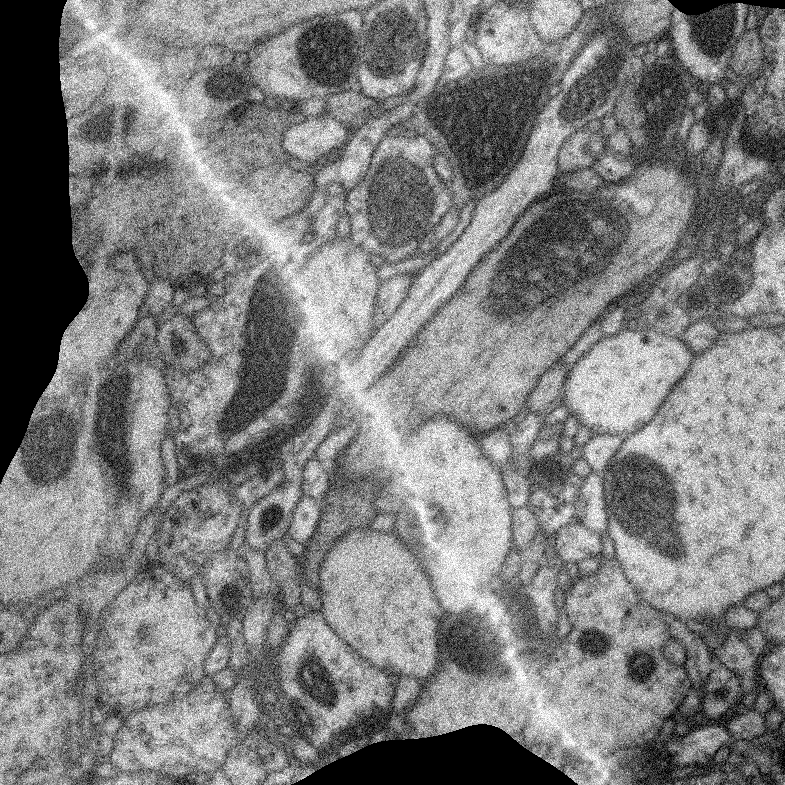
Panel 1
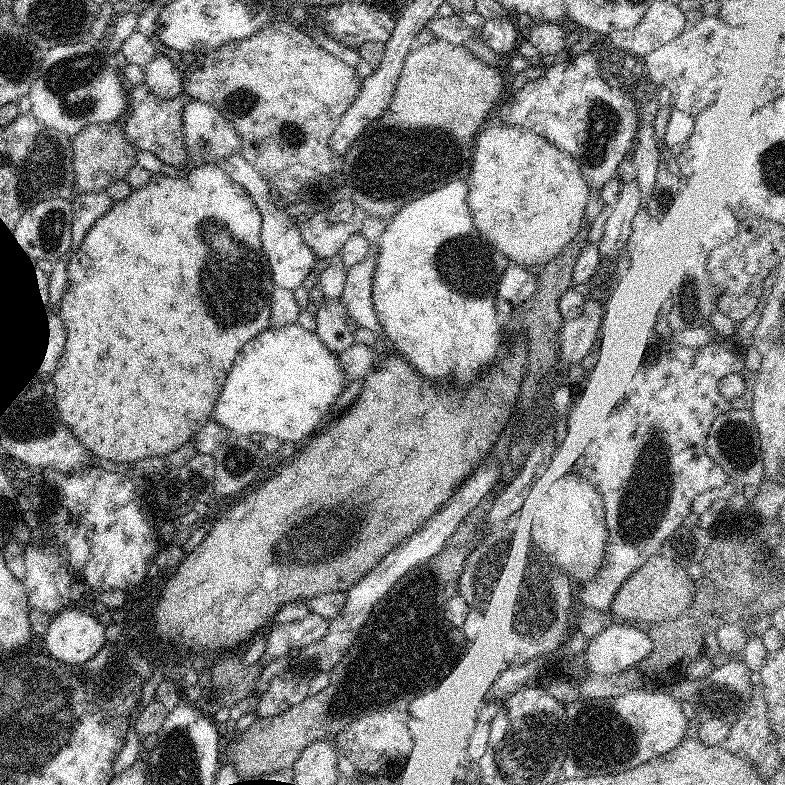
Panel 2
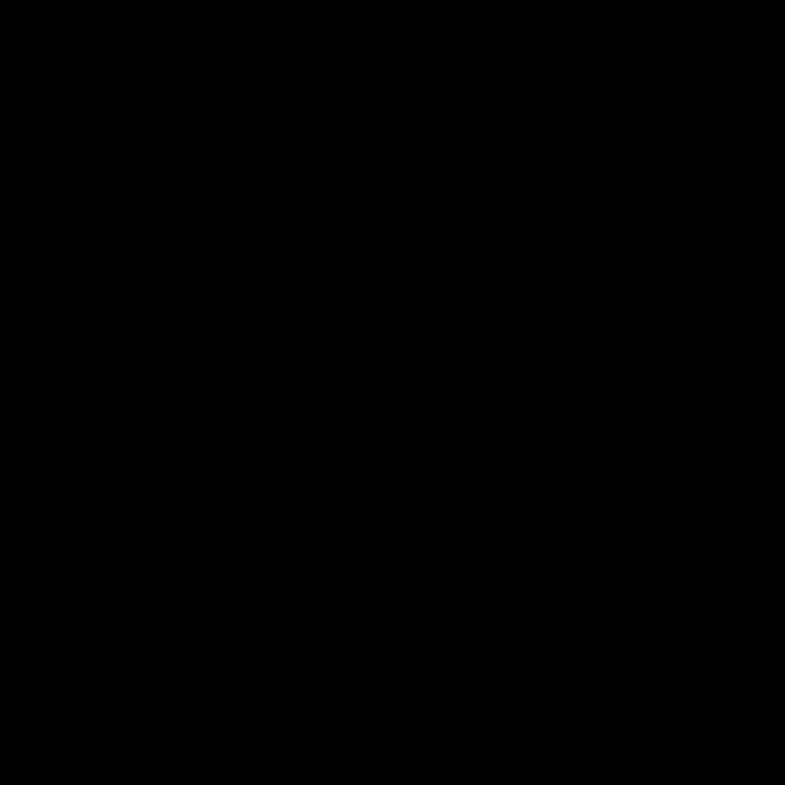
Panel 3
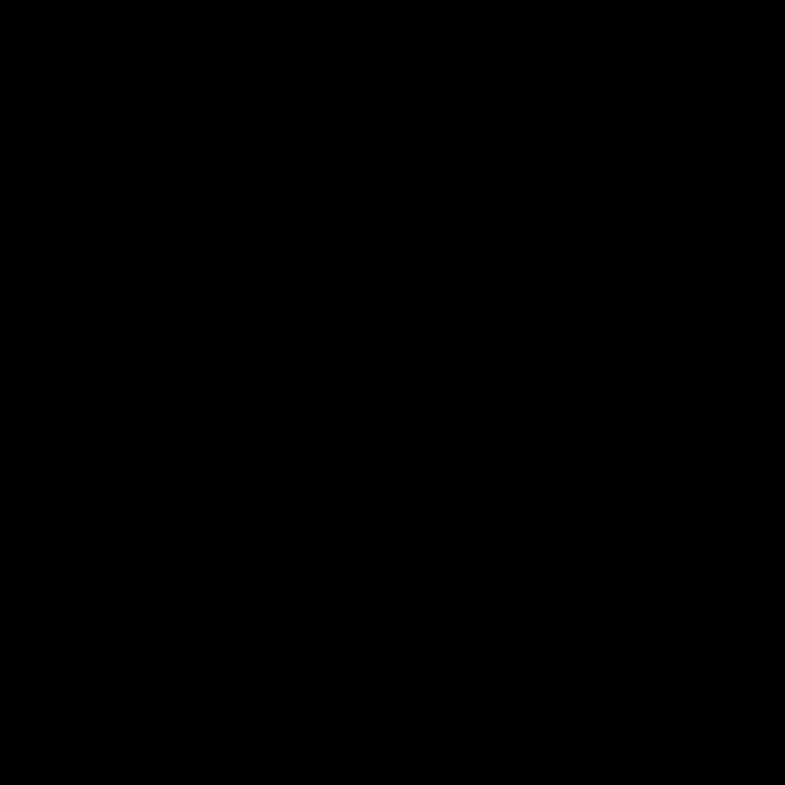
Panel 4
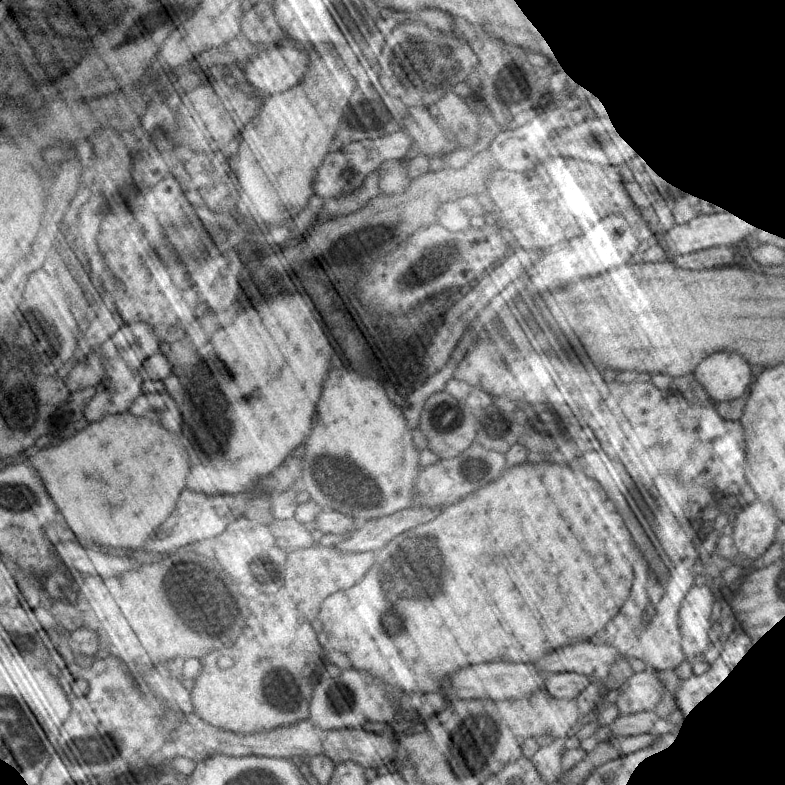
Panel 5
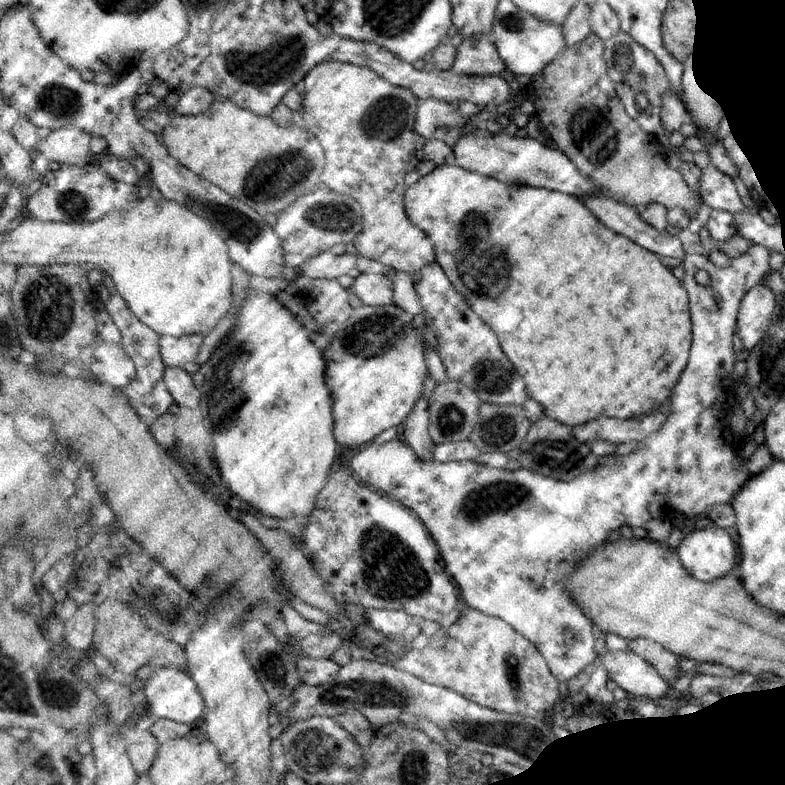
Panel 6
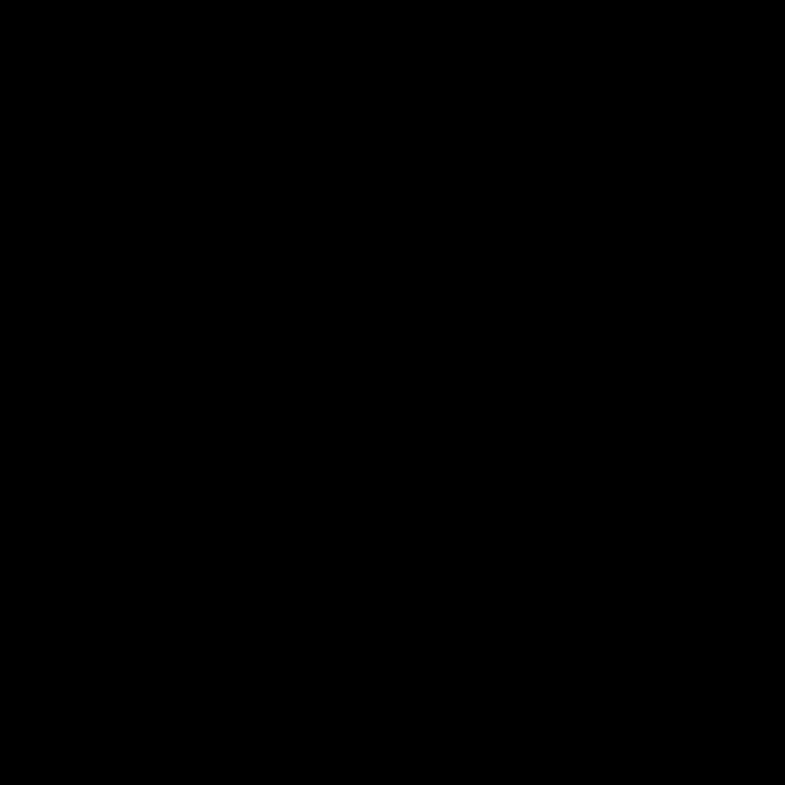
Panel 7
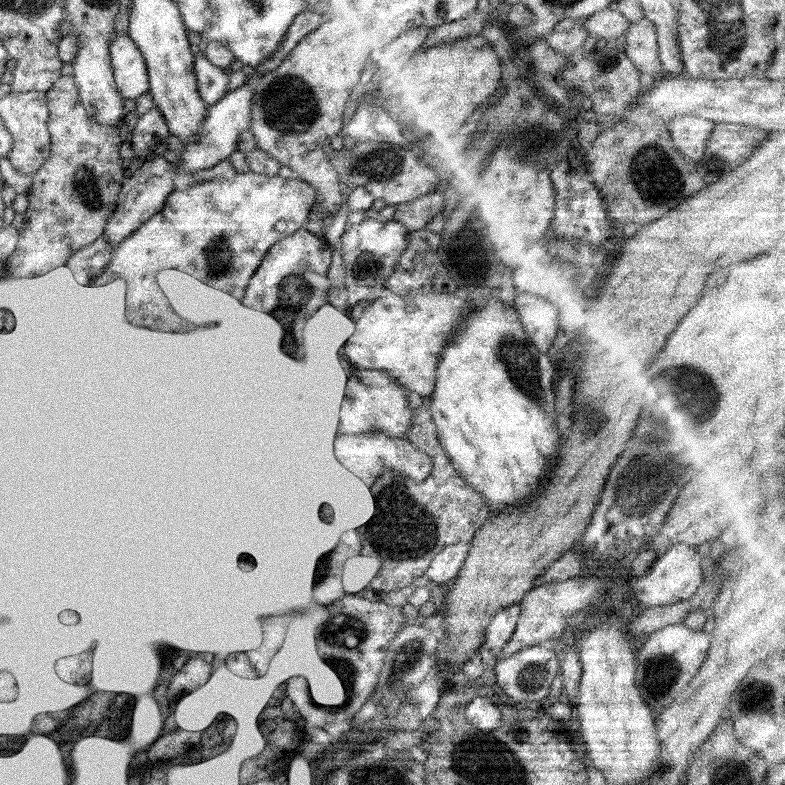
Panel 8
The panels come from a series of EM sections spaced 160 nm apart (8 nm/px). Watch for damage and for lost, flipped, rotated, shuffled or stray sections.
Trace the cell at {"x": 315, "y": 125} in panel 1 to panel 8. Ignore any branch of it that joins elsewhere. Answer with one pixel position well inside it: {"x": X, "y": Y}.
{"x": 676, "y": 575}

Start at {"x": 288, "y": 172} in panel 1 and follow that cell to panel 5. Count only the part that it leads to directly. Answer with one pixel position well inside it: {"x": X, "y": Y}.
{"x": 208, "y": 119}

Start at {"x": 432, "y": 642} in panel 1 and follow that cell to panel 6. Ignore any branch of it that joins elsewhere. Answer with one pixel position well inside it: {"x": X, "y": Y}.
{"x": 170, "y": 266}

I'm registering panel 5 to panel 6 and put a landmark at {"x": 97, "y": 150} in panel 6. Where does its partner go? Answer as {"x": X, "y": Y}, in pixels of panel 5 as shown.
{"x": 11, "y": 557}

